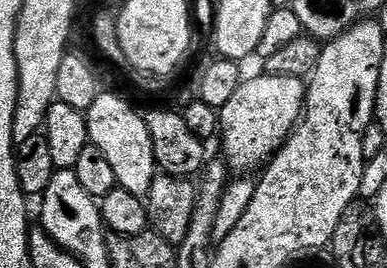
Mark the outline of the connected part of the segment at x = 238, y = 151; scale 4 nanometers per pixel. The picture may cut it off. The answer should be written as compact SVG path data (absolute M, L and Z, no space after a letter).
M267 73L251 83L241 84L235 96L219 110L219 143L230 171L260 171L272 159L303 117L306 89L302 79Z

